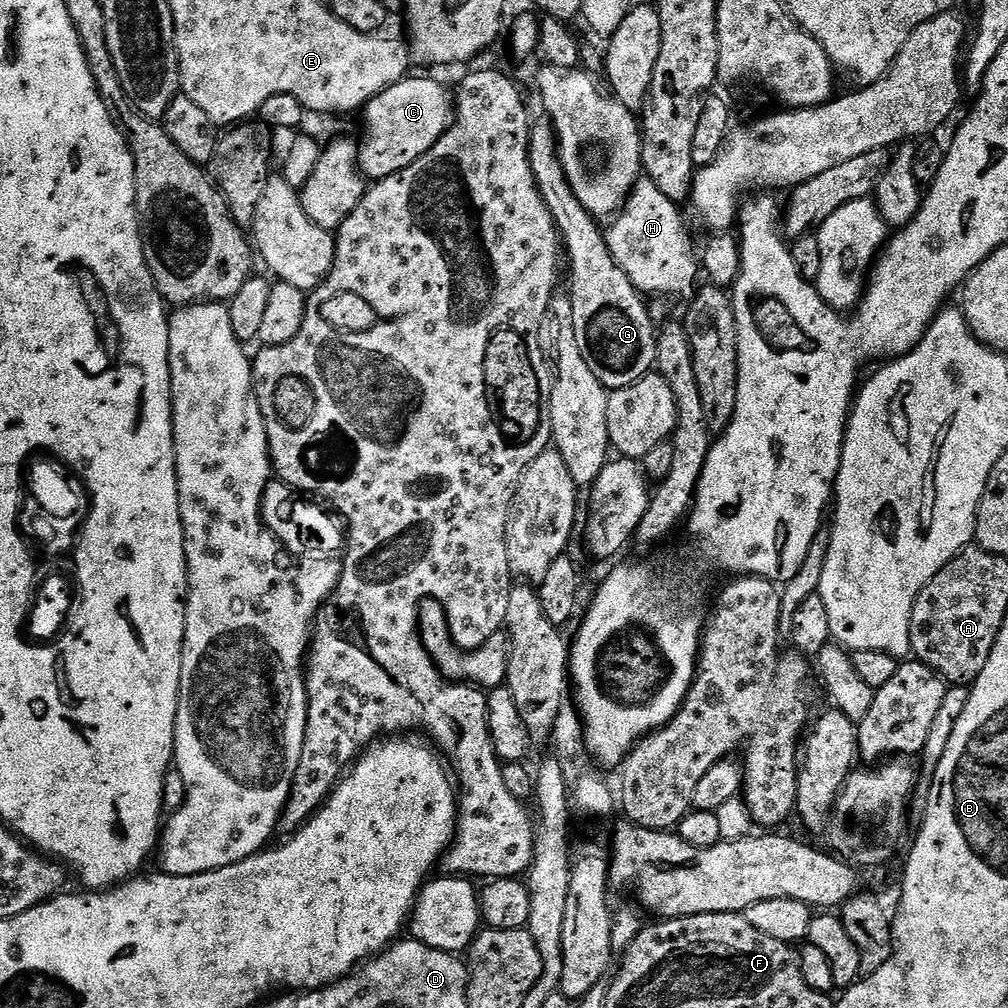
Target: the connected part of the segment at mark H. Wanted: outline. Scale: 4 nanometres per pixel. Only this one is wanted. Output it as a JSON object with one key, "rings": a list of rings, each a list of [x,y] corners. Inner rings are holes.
{"rings":[[[647,178],[637,180],[628,195],[628,201],[618,215],[607,225],[604,237],[614,254],[614,262],[630,278],[636,291],[652,296],[684,296],[697,291],[698,254],[692,250],[692,242],[684,229],[681,209],[673,200],[666,198],[658,186]]]}

